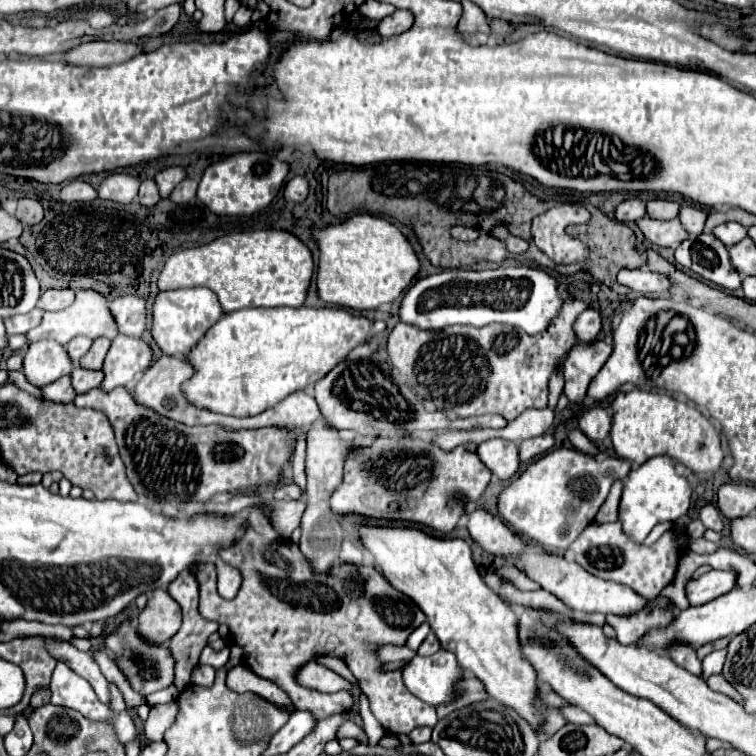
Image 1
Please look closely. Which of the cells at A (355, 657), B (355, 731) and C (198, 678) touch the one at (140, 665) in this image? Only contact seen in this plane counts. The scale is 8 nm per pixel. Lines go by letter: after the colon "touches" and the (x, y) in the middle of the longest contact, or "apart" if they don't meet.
A: touches (174, 660)
B: apart
C: apart

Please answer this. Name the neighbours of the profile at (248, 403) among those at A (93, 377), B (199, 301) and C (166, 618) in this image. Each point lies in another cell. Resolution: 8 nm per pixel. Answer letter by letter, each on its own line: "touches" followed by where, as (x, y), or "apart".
A: apart
B: touches (205, 334)
C: apart

